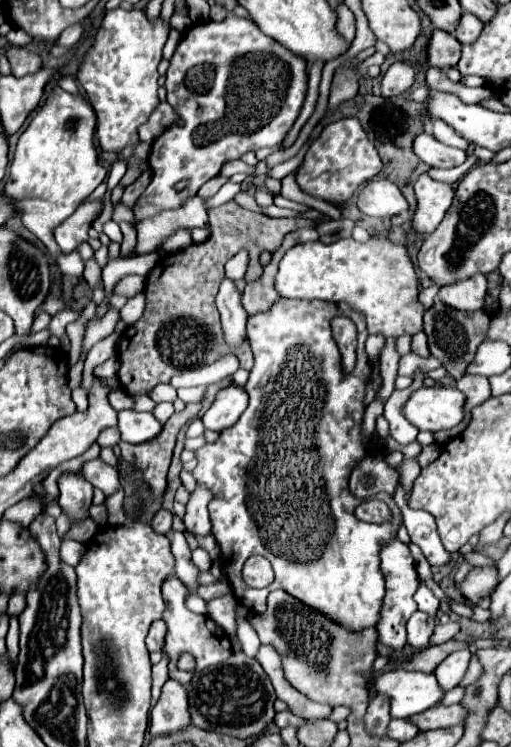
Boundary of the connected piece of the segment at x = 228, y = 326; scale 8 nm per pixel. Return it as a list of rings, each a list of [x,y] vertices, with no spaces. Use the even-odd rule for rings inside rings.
[[[224,279],[216,295],[216,307],[220,311],[220,323],[224,331],[226,345],[238,347],[246,339],[246,311],[240,303],[240,293],[230,279]]]

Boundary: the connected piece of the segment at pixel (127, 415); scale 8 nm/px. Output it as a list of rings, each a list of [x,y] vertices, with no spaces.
[[[120,411],[118,413],[118,429],[122,433],[122,441],[146,443],[146,441],[156,439],[162,433],[162,423],[152,413]]]

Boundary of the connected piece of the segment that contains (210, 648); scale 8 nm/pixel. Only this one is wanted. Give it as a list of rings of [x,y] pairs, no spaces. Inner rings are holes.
[[[170,577],[162,585],[162,597],[164,597],[164,603],[166,603],[166,611],[164,611],[162,619],[164,619],[166,627],[168,627],[164,651],[170,657],[170,665],[168,665],[170,679],[176,679],[182,685],[188,685],[196,671],[202,671],[202,669],[206,669],[210,665],[216,665],[216,663],[224,663],[232,655],[230,637],[214,621],[210,621],[206,615],[198,615],[198,613],[192,613],[192,611],[186,609],[186,605],[184,605],[186,593],[188,593],[188,589],[184,587],[184,583],[178,583],[176,577]],[[182,653],[190,653],[196,659],[196,667],[192,671],[180,671],[178,669],[176,663],[178,663]]]

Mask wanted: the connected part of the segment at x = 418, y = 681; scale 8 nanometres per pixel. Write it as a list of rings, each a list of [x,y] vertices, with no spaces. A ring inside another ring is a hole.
[[[402,669],[384,671],[374,677],[372,693],[388,697],[392,719],[422,713],[430,709],[436,701],[440,701],[444,695],[434,675]]]

